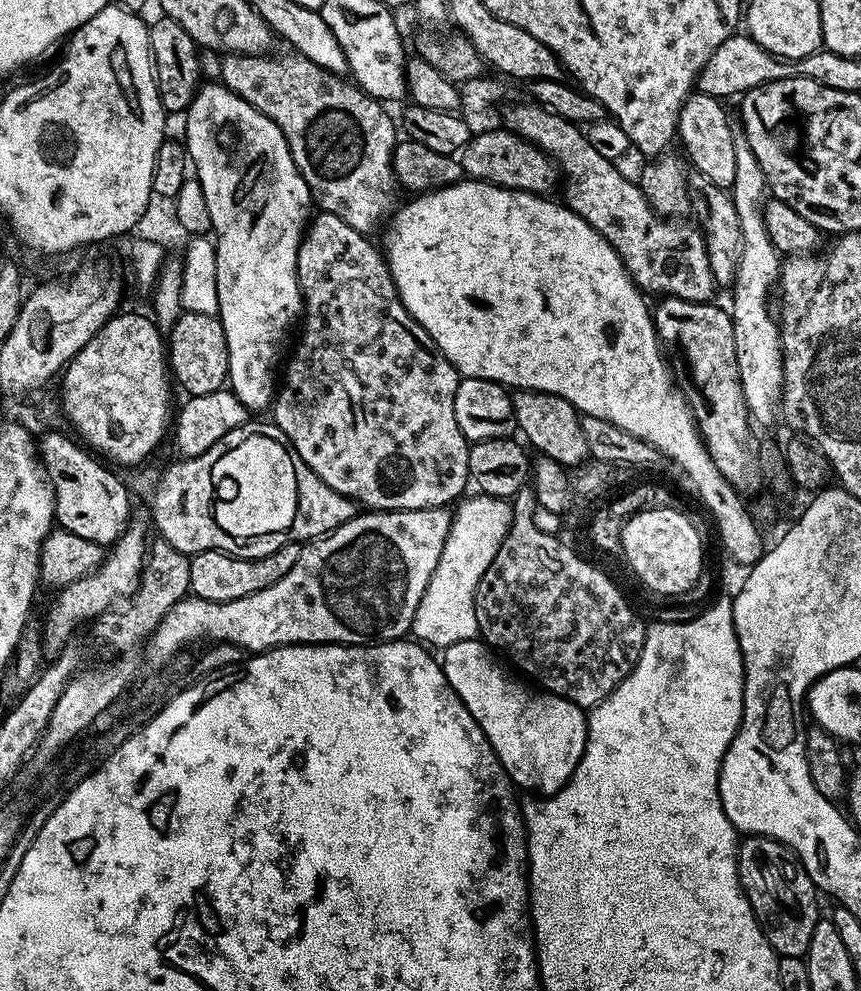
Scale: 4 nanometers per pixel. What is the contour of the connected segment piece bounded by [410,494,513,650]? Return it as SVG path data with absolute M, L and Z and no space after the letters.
M483 494L472 496L465 497L456 506L458 508L455 507L442 558L412 619L411 635L417 641L438 647L438 650L446 649L454 642L475 639L479 635L477 615L474 614L474 594L478 582L489 569L512 528L513 510L507 499Z

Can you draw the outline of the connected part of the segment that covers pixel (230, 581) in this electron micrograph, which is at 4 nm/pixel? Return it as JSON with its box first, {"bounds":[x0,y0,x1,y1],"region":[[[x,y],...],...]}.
{"bounds":[190,542,301,600],"region":[[[289,542],[278,551],[257,560],[239,560],[237,556],[228,556],[225,552],[198,552],[190,559],[191,595],[203,600],[237,600],[246,594],[254,594],[258,590],[266,590],[282,578],[282,574],[290,574],[294,562],[298,562],[301,545]]]}

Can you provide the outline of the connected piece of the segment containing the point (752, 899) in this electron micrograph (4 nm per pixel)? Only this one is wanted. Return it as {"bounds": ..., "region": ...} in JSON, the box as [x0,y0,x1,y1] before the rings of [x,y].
{"bounds":[736,836,822,957],"region":[[[748,836],[745,841],[739,845],[736,865],[740,885],[754,910],[762,934],[766,934],[777,957],[804,957],[810,946],[810,934],[814,934],[814,926],[822,919],[822,912],[816,905],[816,885],[806,874],[804,865],[796,859],[795,852],[780,840]]]}

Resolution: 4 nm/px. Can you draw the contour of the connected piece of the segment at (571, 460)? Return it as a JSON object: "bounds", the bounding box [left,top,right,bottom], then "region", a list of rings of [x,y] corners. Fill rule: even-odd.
{"bounds":[511,390,589,466],"region":[[[516,390],[511,398],[519,435],[529,445],[532,443],[539,455],[554,458],[554,462],[565,466],[579,466],[589,459],[586,434],[582,434],[580,425],[581,413],[573,404],[549,392]]]}

